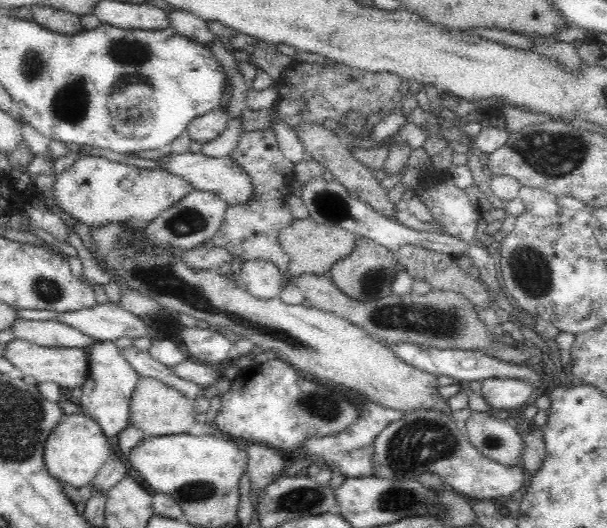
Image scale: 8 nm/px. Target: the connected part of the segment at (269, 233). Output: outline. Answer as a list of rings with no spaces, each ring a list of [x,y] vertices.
[[[243,130],[236,149],[229,157],[249,175],[253,194],[244,203],[232,204],[226,208],[224,222],[209,242],[216,247],[227,249],[242,261],[270,261],[282,273],[287,274],[288,256],[278,245],[277,236],[282,229],[295,221],[287,206],[287,198],[291,195],[290,185],[295,180],[295,165],[282,154],[277,135],[272,130]]]

